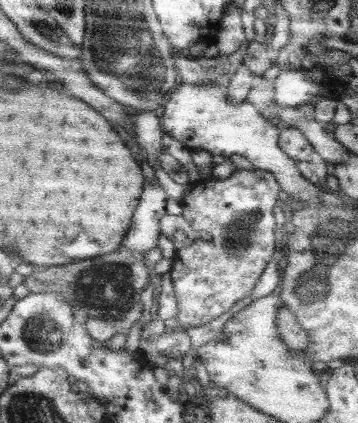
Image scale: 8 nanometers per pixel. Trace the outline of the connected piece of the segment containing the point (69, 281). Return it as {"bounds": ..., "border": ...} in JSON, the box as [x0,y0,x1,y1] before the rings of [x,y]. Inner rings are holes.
{"bounds":[21,248,151,332],"border":[[[118,248],[110,254],[92,258],[92,260],[80,260],[74,264],[64,264],[64,266],[34,267],[31,274],[23,276],[21,282],[28,292],[41,293],[52,291],[58,293],[62,299],[66,299],[72,310],[85,309],[86,317],[96,318],[114,327],[114,332],[125,332],[140,319],[142,303],[140,303],[140,292],[149,285],[151,272],[146,268],[143,256],[137,253],[130,253]]]}

